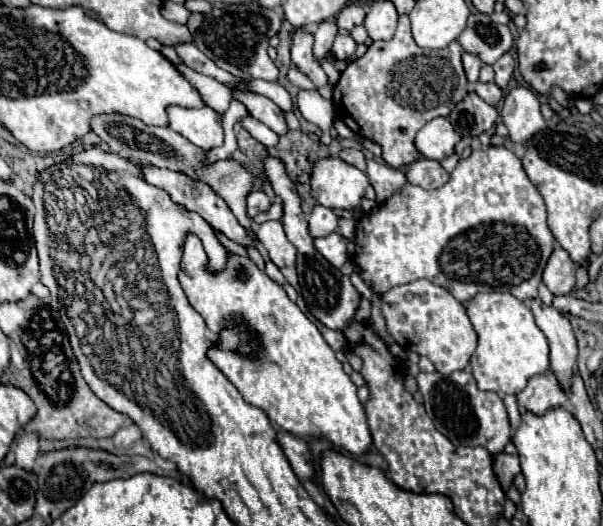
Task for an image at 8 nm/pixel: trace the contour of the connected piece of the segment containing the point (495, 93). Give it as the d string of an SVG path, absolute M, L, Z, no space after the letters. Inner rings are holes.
M477 82L473 90L475 90L487 104L497 104L497 102L503 98L503 90L501 90L495 82L489 82L489 84Z

